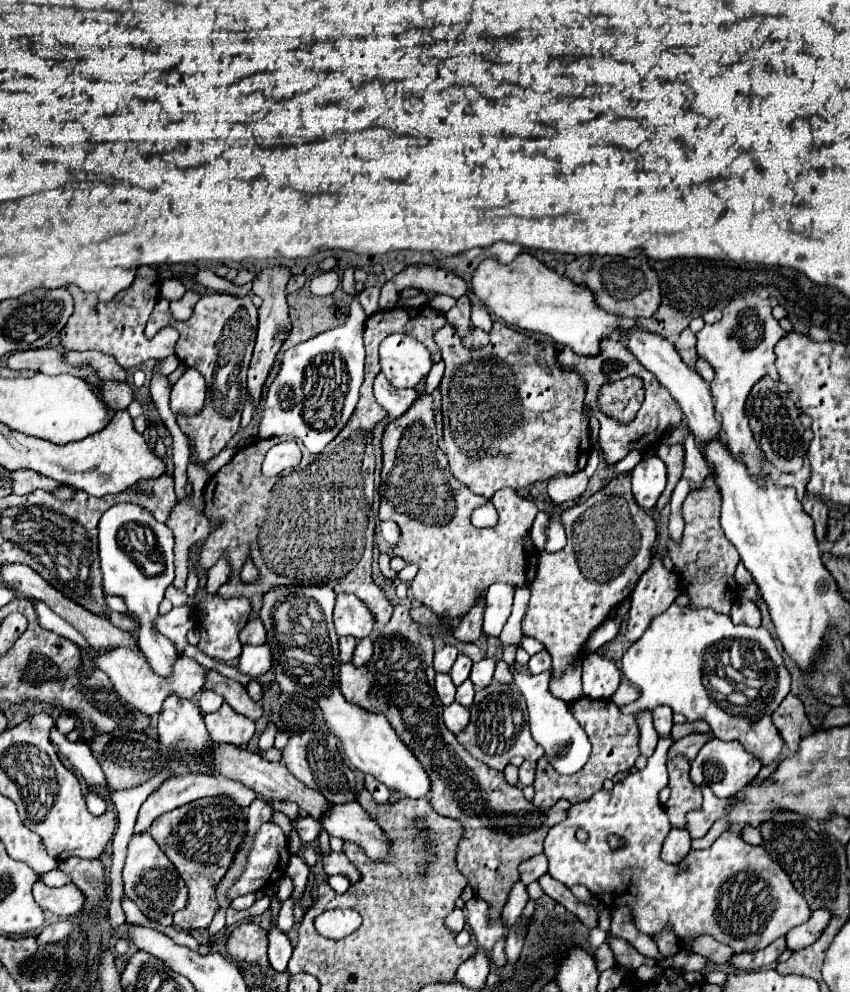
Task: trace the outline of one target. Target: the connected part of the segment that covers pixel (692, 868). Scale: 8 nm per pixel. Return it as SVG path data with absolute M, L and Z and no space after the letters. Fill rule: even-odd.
M659 737L655 753L649 757L647 767L639 773L631 773L623 781L619 781L613 791L597 791L589 801L581 805L573 805L569 809L569 817L555 825L545 839L545 857L549 861L549 875L559 883L585 885L593 895L597 895L605 907L615 909L621 905L629 905L635 915L635 925L641 933L655 935L667 923L671 923L677 937L697 937L697 933L709 933L717 937L725 945L741 951L759 951L771 945L777 937L787 935L789 929L805 923L811 917L811 909L807 901L795 891L787 873L769 857L763 847L753 847L745 843L735 833L723 833L709 849L691 851L681 865L669 865L661 861L661 845L665 835L669 833L669 819L659 805L659 791L667 785L667 751L673 745L671 737ZM577 827L585 829L589 839L581 843L575 837ZM615 833L625 839L625 847L611 851L607 837ZM679 867L687 867L687 871L679 873Z

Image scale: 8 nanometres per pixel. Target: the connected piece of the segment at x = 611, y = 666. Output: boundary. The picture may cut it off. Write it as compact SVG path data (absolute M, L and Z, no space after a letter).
M595 653L583 659L583 695L593 699L611 699L621 683L621 671L613 661Z

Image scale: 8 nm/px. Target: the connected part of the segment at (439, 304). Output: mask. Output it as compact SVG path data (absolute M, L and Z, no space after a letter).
M435 295L435 297L431 297L429 305L431 305L433 309L437 309L437 311L443 311L443 313L447 313L447 311L449 311L449 309L455 305L455 299L451 299L451 297L445 297L445 295Z

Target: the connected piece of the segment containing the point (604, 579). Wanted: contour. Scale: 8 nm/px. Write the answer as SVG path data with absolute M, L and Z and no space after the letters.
M629 475L611 479L601 491L597 491L577 507L565 511L561 519L567 531L567 545L557 553L543 551L539 555L537 575L531 583L529 611L523 619L523 633L545 645L545 649L553 657L553 671L557 675L561 675L569 663L583 657L581 649L583 643L589 639L591 631L607 619L613 607L621 605L631 595L641 573L649 567L651 547L657 535L655 521L633 499Z

